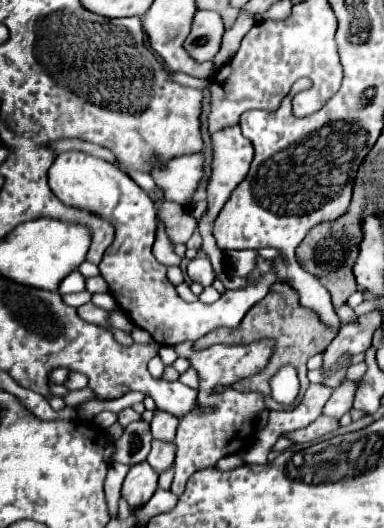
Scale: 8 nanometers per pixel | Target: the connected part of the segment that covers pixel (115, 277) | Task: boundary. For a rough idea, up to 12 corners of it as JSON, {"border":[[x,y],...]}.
{"border":[[60,153],[52,193],[108,221],[100,275],[158,345],[236,327],[276,281],[186,303],[152,255],[154,201],[112,163]]}

